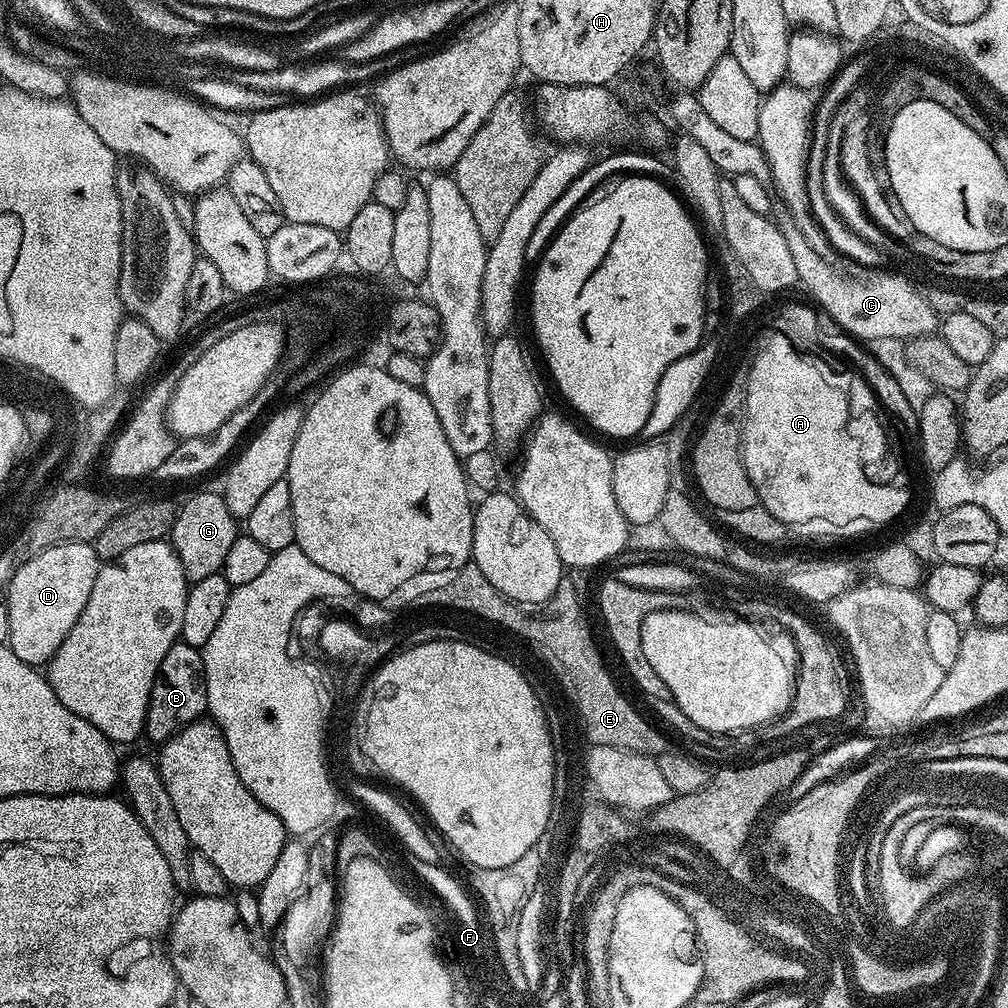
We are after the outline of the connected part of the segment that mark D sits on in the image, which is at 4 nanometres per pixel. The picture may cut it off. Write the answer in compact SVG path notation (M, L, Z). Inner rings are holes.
M70 542L42 550L12 575L12 581L6 586L10 610L7 647L18 654L22 662L44 666L52 659L66 634L70 634L74 622L78 622L82 610L86 610L101 563L91 543Z

